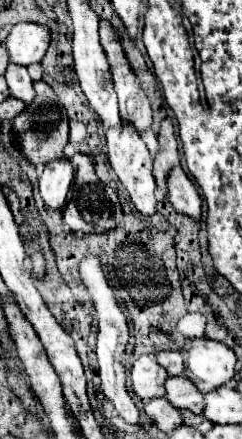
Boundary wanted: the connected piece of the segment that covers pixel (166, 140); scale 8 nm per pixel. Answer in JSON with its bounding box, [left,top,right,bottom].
[153,118,181,190]

